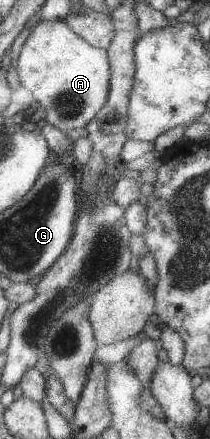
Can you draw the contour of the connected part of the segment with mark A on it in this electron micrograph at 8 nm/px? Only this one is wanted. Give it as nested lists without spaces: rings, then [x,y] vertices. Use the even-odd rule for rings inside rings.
[[[41,20],[24,44],[16,67],[23,86],[33,94],[38,104],[45,107],[48,124],[65,133],[89,126],[109,102],[113,79],[113,65],[109,51],[97,48],[89,40],[79,36],[66,20]]]

